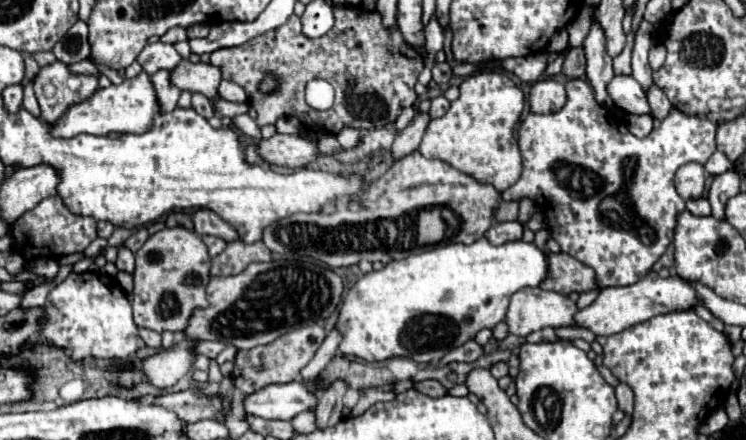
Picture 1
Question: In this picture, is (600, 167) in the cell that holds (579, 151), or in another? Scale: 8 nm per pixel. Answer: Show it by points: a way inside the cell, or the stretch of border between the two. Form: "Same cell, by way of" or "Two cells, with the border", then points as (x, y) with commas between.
Same cell, by way of (594, 164)

